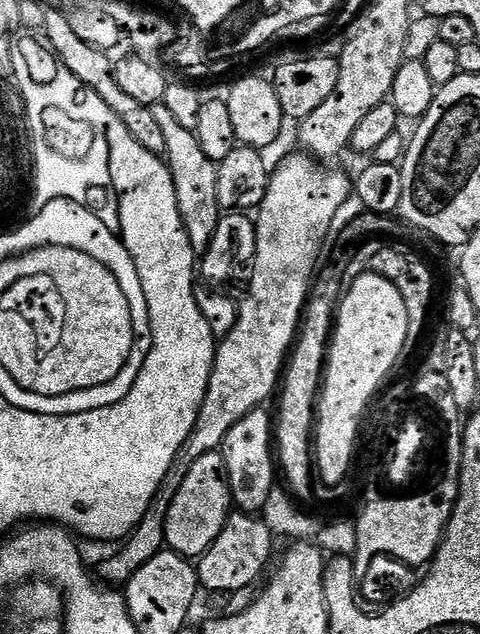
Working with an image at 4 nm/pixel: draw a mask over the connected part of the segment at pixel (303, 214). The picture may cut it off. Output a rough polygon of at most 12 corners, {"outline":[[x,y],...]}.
{"outline":[[271,171],[252,283],[198,420],[146,516],[100,566],[123,587],[165,549],[190,468],[281,381],[351,177]]}

